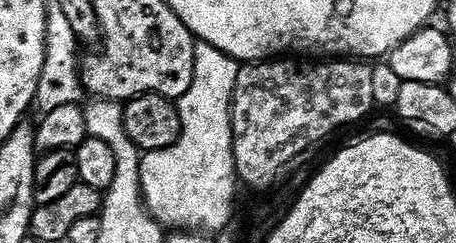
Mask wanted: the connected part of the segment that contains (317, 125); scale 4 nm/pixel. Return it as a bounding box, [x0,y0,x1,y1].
[229,56,375,190]

